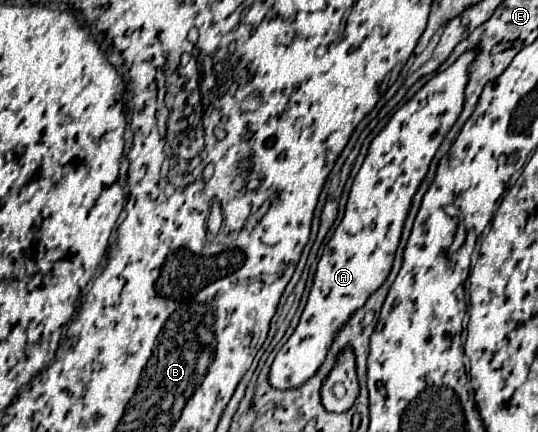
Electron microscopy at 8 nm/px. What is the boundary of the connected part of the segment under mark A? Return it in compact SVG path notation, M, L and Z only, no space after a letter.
M467 51L449 69L437 73L371 141L369 153L349 193L345 221L341 221L335 229L335 235L329 239L329 247L325 245L323 257L317 265L315 281L299 325L289 341L279 349L271 365L269 383L273 387L287 389L305 383L323 363L333 341L333 333L387 279L399 245L403 219L409 211L409 195L413 197L417 191L437 147L461 113L463 89L467 85L467 65L473 57L475 53Z

